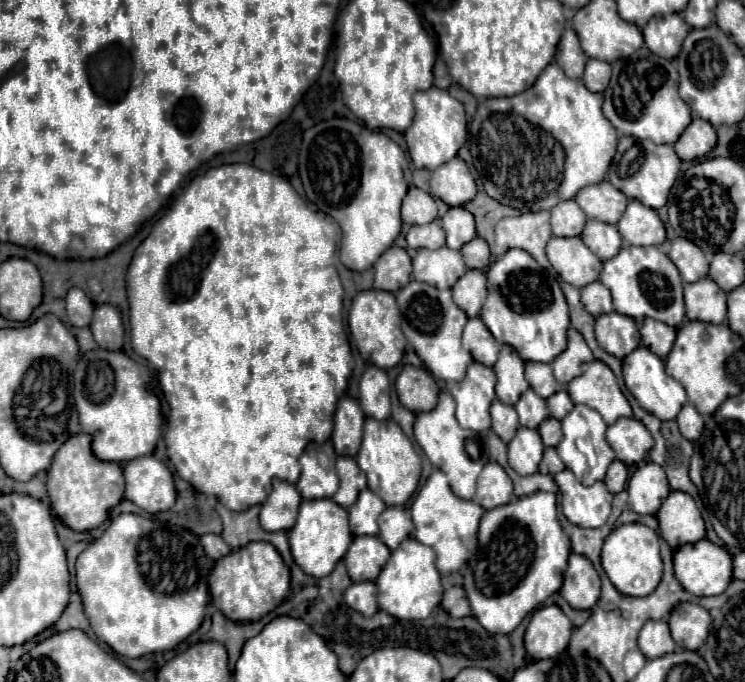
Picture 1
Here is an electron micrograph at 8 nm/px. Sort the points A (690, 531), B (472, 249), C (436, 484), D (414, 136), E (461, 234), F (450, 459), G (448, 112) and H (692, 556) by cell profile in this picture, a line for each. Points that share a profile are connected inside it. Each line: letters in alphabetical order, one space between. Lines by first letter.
A
B
C
D G
E
F
H

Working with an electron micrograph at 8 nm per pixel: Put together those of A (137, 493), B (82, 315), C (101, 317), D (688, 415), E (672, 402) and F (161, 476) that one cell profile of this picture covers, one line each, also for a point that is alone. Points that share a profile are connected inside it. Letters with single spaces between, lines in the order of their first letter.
A F
B
C
D
E

